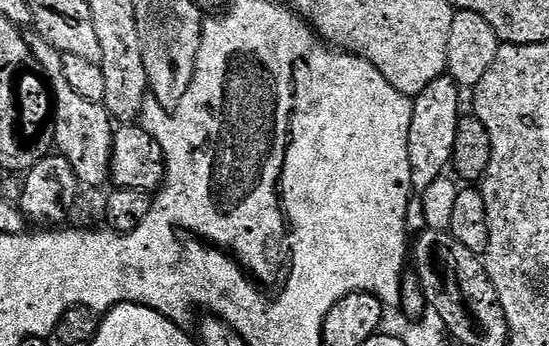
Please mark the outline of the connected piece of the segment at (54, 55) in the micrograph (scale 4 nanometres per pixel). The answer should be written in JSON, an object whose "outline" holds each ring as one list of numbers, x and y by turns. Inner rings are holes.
{"outline":[[38,34,28,35,27,44,31,48,32,57,42,66,43,73,48,78,50,91,55,91,55,148,67,159,84,189,108,187,111,179,111,151,117,131,116,121,103,104,94,104,81,98,81,94,77,94,77,90,69,86,67,71,63,68,62,52,57,51]]}

